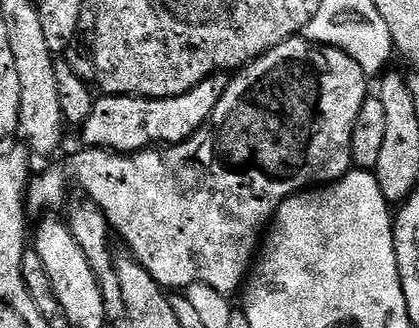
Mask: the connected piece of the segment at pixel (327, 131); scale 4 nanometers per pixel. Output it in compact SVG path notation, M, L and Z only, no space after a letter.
M305 37L289 39L276 45L276 49L272 49L268 54L262 55L253 63L241 68L227 82L226 92L220 97L212 117L192 138L186 139L182 143L162 145L157 149L133 153L105 151L99 147L83 146L82 151L67 157L64 167L50 167L47 171L40 172L39 175L37 172L31 178L26 189L26 206L31 212L57 212L54 211L57 207L62 209L67 206L68 196L71 194L71 192L69 193L70 182L75 183L76 186L82 187L81 194L85 198L96 201L96 205L100 205L100 209L106 212L111 232L117 238L119 235L126 242L125 250L133 255L136 262L144 265L144 269L148 269L148 273L152 273L152 277L160 286L167 289L185 289L197 283L203 283L204 285L212 285L212 289L216 289L216 293L221 295L237 296L243 290L252 270L252 264L255 262L256 252L263 242L264 232L269 228L274 214L278 212L278 206L289 195L294 195L297 191L305 191L315 185L335 183L337 179L342 178L347 171L351 170L352 129L356 129L356 117L360 117L360 109L368 98L366 83L368 83L368 76L360 69L360 65L356 65L356 61L352 61L352 57L348 57L343 51L338 51L335 47L321 47Z

